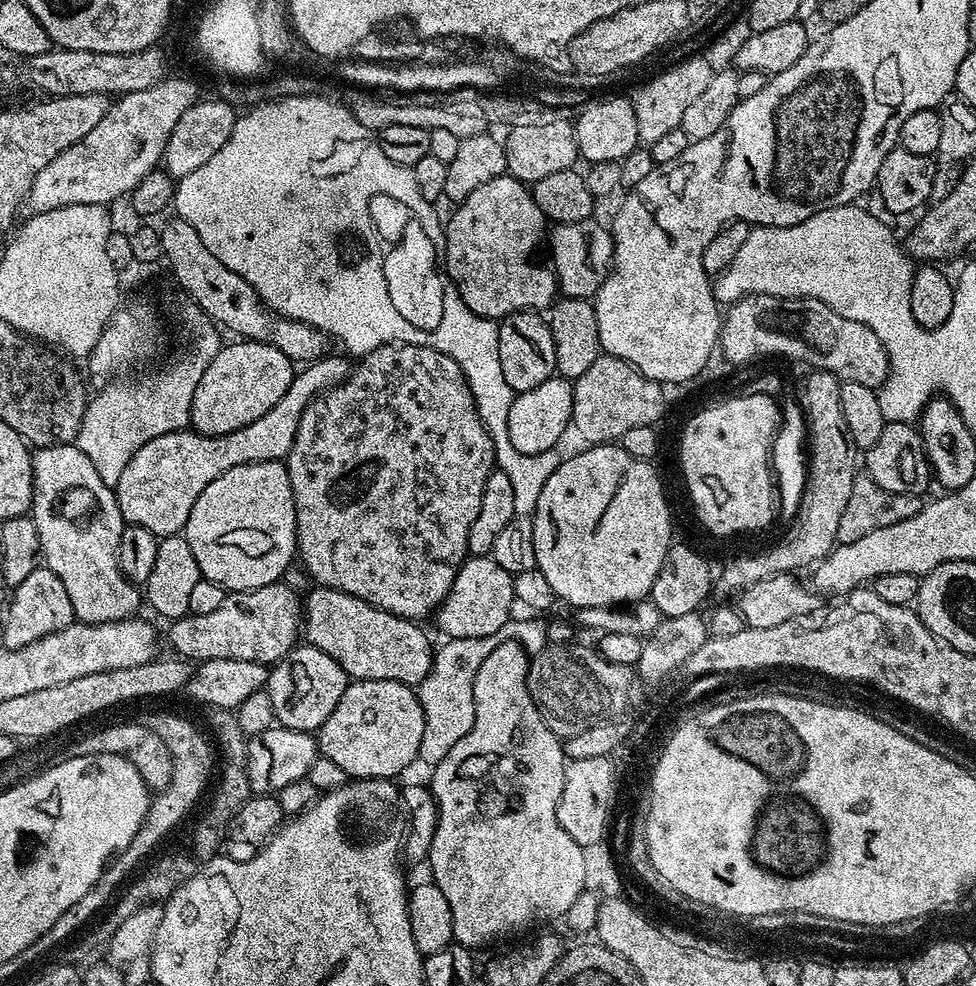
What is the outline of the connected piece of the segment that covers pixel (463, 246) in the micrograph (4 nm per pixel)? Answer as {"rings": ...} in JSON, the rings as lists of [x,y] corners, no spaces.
{"rings":[[[505,174],[486,182],[486,186],[478,186],[474,194],[459,201],[453,208],[456,209],[449,220],[447,217],[444,229],[442,263],[447,268],[448,277],[454,282],[462,302],[470,306],[473,314],[499,322],[515,312],[551,309],[558,296],[556,274],[551,267],[544,265],[543,268],[532,261],[536,247],[539,244],[541,247],[546,236],[546,218],[542,210],[538,210],[538,202],[534,202],[529,185]]]}

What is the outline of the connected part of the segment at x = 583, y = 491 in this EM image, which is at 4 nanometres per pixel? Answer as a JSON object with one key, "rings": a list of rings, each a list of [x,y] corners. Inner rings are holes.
{"rings":[[[605,442],[585,449],[569,460],[561,459],[558,470],[542,486],[538,506],[530,517],[534,526],[536,568],[550,582],[557,601],[565,600],[573,609],[631,604],[651,593],[654,578],[658,578],[658,570],[662,570],[662,562],[674,543],[672,512],[664,497],[664,484],[649,461],[626,454],[619,443]]]}

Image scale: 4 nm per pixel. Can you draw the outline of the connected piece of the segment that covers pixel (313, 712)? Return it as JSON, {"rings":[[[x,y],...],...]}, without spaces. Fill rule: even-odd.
{"rings":[[[297,646],[275,664],[268,673],[266,691],[270,698],[270,706],[274,706],[275,723],[282,728],[299,732],[315,733],[330,718],[334,706],[338,706],[338,698],[347,690],[350,678],[322,650],[311,646]]]}

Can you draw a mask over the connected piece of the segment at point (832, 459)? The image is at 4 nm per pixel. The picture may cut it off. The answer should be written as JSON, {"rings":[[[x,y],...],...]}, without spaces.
{"rings":[[[812,370],[807,374],[809,376],[804,380],[804,389],[798,393],[804,422],[807,424],[807,476],[797,514],[787,525],[788,533],[773,548],[768,548],[757,556],[740,556],[737,560],[730,561],[721,572],[719,569],[714,580],[717,597],[735,597],[754,586],[754,582],[762,582],[762,578],[777,576],[783,572],[799,573],[799,568],[804,568],[807,564],[815,565],[837,545],[838,521],[846,511],[846,501],[850,499],[850,489],[858,475],[858,456],[856,458],[857,453],[852,441],[848,439],[848,430],[844,425],[840,377],[823,370]]]}

